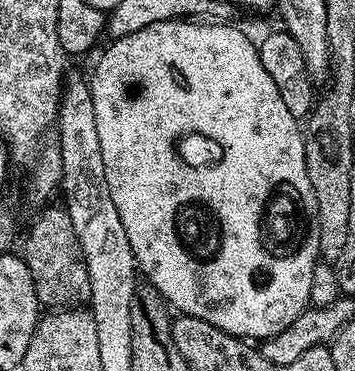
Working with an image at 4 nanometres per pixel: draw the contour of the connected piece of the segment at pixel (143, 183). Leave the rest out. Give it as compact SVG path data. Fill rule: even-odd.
M170 18L167 22L157 22L148 24L148 28L140 28L140 32L132 32L123 38L113 39L110 47L98 58L98 63L94 66L94 75L89 75L88 81L90 91L92 92L92 108L96 108L96 133L100 136L100 156L104 156L104 176L108 180L108 192L112 192L112 204L116 204L116 212L120 212L120 220L124 224L124 232L128 232L128 244L132 244L134 261L137 269L140 271L147 283L160 292L160 296L168 303L178 314L187 314L196 316L200 320L208 320L216 328L224 332L233 334L235 338L243 340L265 340L284 332L296 316L300 316L303 310L307 309L310 301L309 289L312 287L312 261L310 257L315 257L320 248L320 232L318 231L318 213L316 212L316 192L312 192L312 180L308 180L308 168L304 160L304 130L300 125L299 119L288 112L284 99L280 97L280 91L276 89L276 83L268 72L264 72L264 64L260 64L258 47L255 39L250 39L242 30L237 30L237 25L223 24L213 20L183 20L181 18Z

